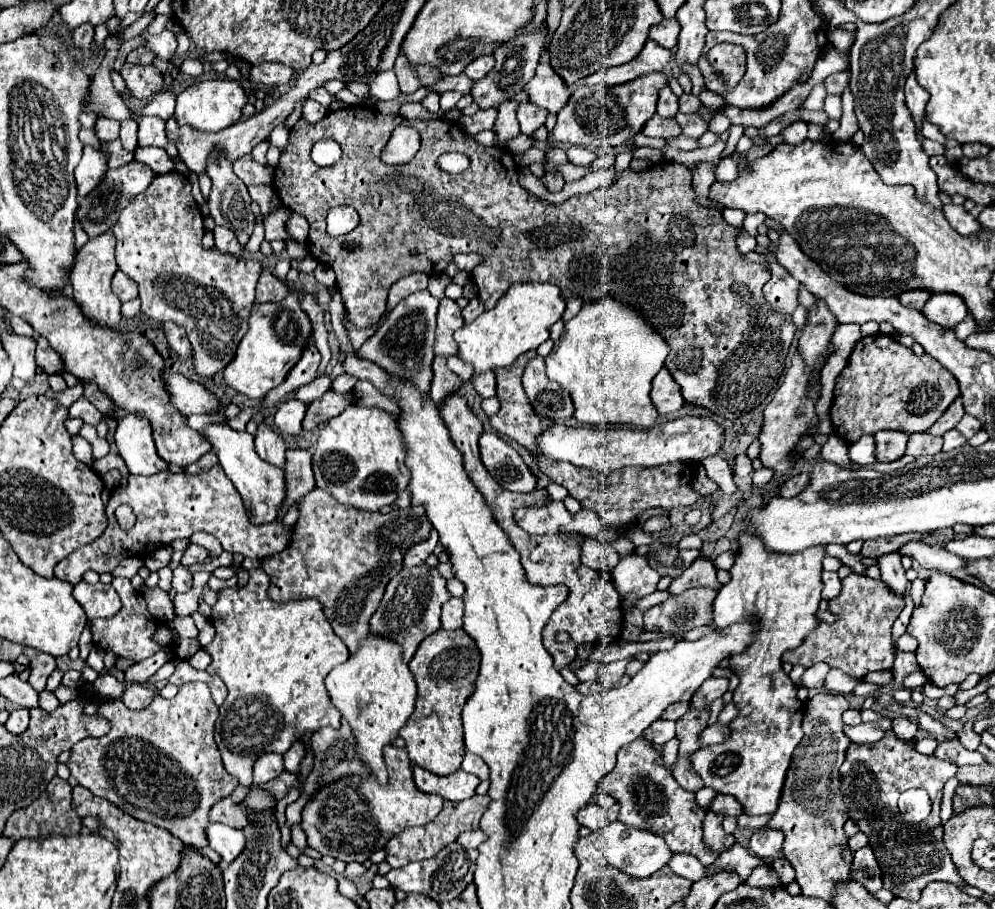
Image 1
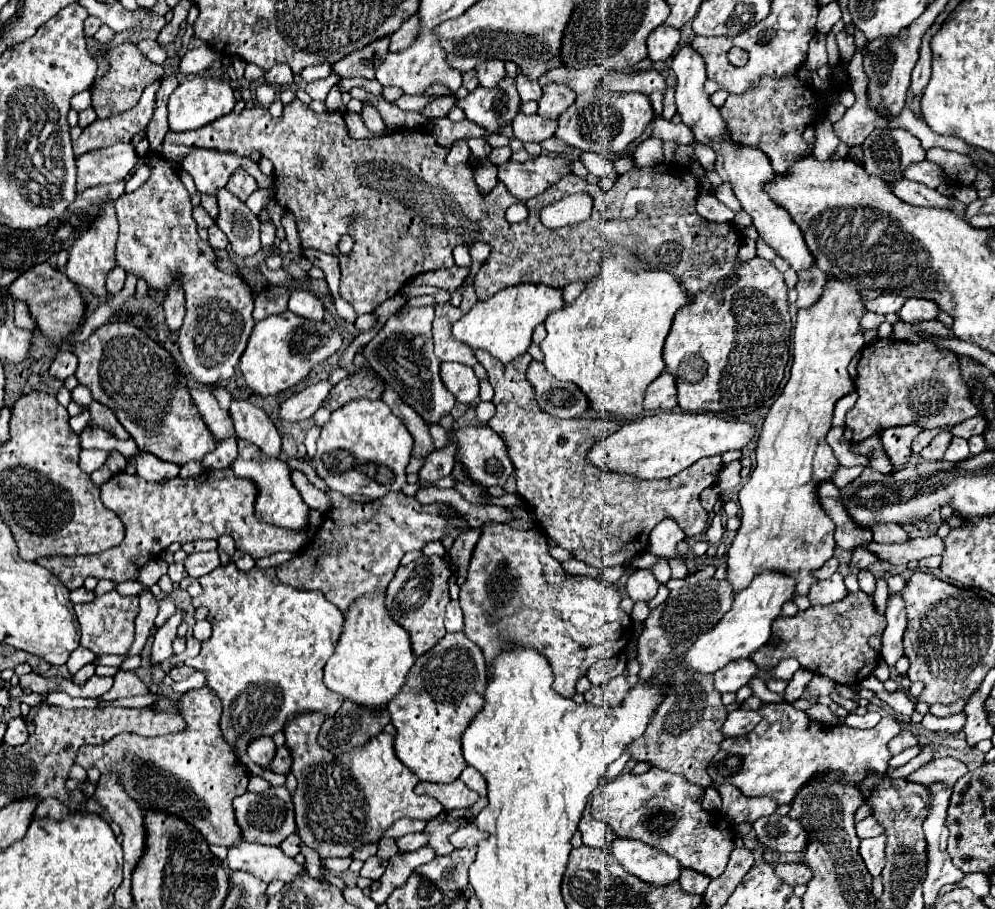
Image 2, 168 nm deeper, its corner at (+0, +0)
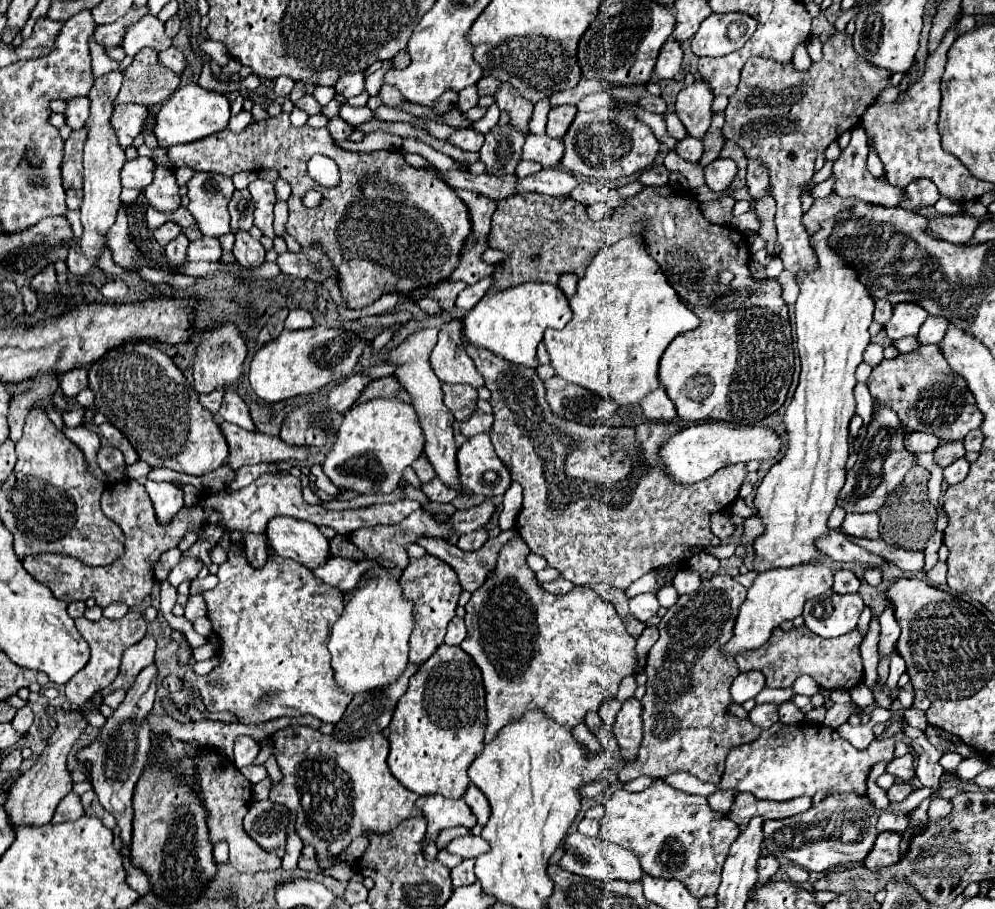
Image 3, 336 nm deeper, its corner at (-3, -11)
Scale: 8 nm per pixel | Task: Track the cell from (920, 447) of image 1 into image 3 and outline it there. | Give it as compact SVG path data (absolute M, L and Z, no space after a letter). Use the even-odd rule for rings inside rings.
M953 441L953 443L941 443L935 451L935 463L939 467L947 467L951 465L953 461L957 461L959 457L965 455L965 449L963 449L963 441Z

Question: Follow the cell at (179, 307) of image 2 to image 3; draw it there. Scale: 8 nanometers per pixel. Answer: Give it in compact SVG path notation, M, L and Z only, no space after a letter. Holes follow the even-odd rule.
M181 233L179 237L175 237L173 241L169 241L169 245L165 247L165 257L167 257L167 263L173 267L173 269L177 269L177 267L181 267L181 265L185 265L187 263L187 245L189 245L189 241L187 241L187 237Z

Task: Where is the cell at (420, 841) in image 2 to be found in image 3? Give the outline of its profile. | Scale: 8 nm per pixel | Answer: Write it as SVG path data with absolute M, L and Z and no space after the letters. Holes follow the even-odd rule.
M467 835L467 837L459 837L459 839L453 839L451 843L447 843L445 851L459 855L463 859L469 859L469 857L479 857L481 853L489 851L489 843L483 837Z

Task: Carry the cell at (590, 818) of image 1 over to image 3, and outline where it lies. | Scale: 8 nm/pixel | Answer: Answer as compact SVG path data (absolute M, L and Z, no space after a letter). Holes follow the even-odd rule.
M571 833L565 843L565 855L559 861L559 865L563 869L569 869L571 873L577 875L585 875L591 879L603 879L603 881L613 881L613 879L625 879L625 881L639 881L641 879L641 865L637 861L637 857L633 857L633 853L629 853L629 849L615 845L615 843L607 843L601 837L587 837L583 833Z

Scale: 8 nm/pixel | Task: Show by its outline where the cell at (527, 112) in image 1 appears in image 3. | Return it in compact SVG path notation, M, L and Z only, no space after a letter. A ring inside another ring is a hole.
M529 133L529 137L525 139L523 159L537 161L543 167L555 167L559 165L561 157L563 157L561 139L553 139L549 135L533 135L533 133Z

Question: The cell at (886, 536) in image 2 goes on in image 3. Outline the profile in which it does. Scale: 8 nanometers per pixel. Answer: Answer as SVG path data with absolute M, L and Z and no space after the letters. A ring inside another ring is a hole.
M849 513L841 525L841 531L855 537L867 537L867 539L881 539L879 533L879 515L877 513Z

